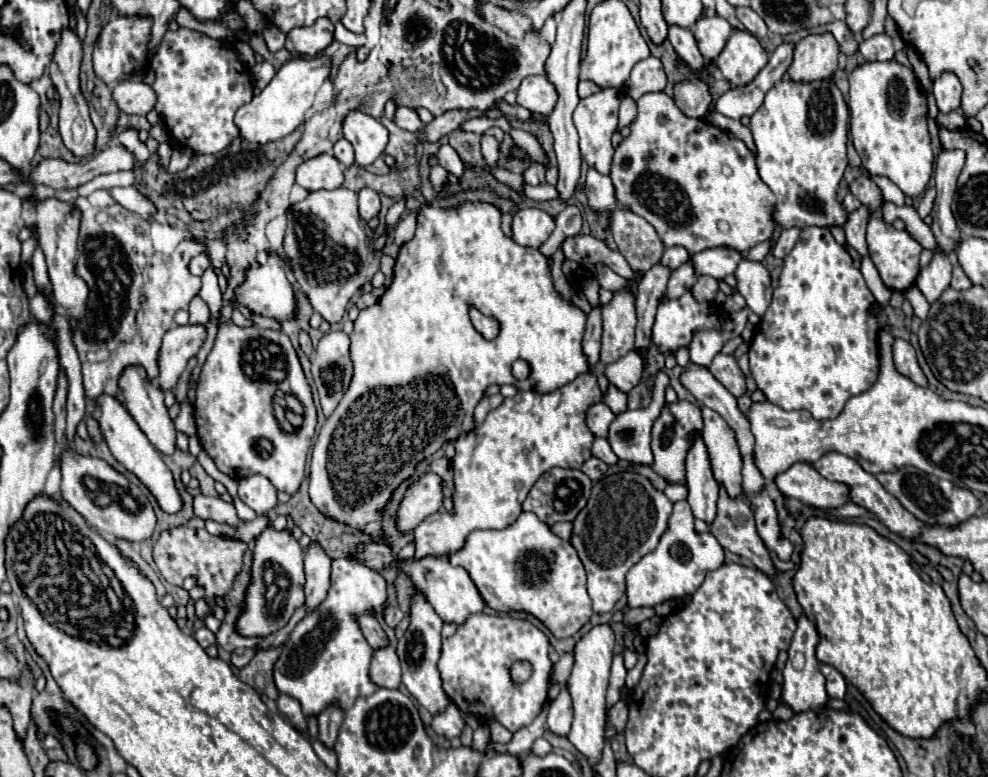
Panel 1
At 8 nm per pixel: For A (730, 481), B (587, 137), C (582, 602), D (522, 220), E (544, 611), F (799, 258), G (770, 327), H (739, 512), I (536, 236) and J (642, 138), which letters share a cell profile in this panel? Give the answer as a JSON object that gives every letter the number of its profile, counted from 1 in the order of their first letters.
{"A":1,"B":2,"C":3,"D":4,"E":3,"F":5,"G":5,"H":6,"I":4,"J":7}

